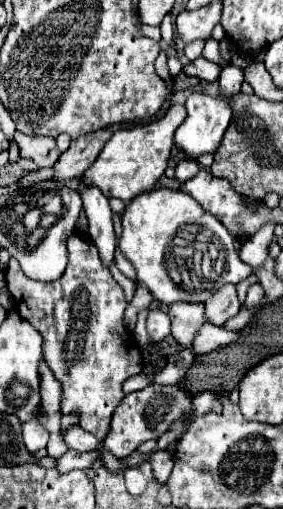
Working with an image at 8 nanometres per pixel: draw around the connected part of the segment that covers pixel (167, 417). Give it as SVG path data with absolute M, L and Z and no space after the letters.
M149 383L145 389L129 393L121 401L117 411L113 413L109 435L105 435L105 439L101 441L101 447L109 447L109 451L113 451L113 455L117 455L119 459L127 457L141 443L151 441L151 439L159 439L169 429L171 423L185 421L189 411L191 411L191 399L187 397L187 393L179 385Z

